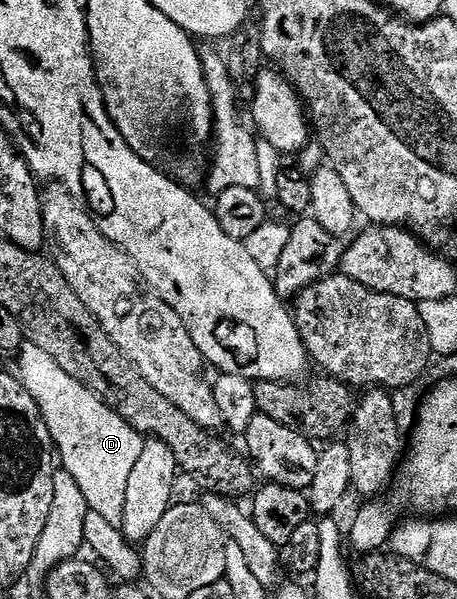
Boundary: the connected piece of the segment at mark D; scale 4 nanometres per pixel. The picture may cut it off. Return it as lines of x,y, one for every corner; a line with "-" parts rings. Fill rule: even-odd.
24,341
17,355
17,377
25,392
33,396
45,424
49,428
58,461
81,488
87,509
98,512
109,524
122,527
125,512
125,487
129,475
143,451
144,435
139,434
117,412
113,412
85,384
73,380
37,344

